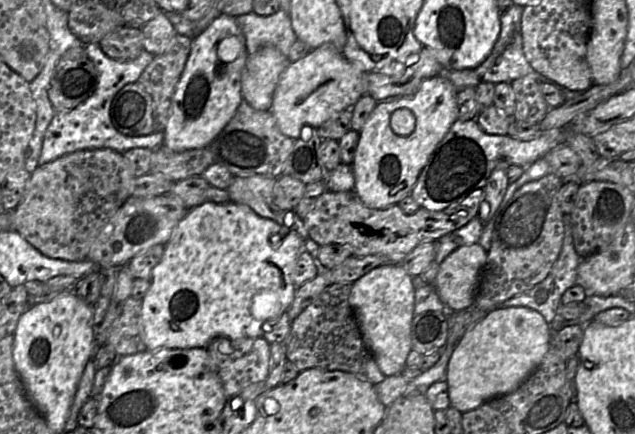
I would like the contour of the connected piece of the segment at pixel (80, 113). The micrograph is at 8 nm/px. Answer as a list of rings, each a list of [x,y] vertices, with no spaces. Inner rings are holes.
[[[97,43],[86,44],[85,51],[95,66],[98,75],[97,87],[90,97],[76,107],[55,112],[43,138],[38,165],[49,163],[78,150],[109,148],[124,153],[135,147],[154,150],[163,144],[163,131],[146,136],[125,136],[114,128],[110,119],[110,105],[116,93],[125,85],[136,82],[147,65],[152,62],[154,55],[144,49],[136,59],[118,62],[105,55]]]

